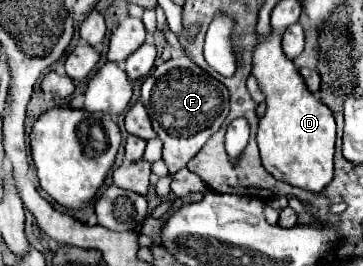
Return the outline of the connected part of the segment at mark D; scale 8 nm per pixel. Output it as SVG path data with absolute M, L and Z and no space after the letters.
M271 30L269 36L257 34L251 74L255 76L267 106L257 130L263 166L277 180L291 186L299 186L309 192L323 190L333 180L335 118L333 112L307 90L295 62L283 54L279 32Z

